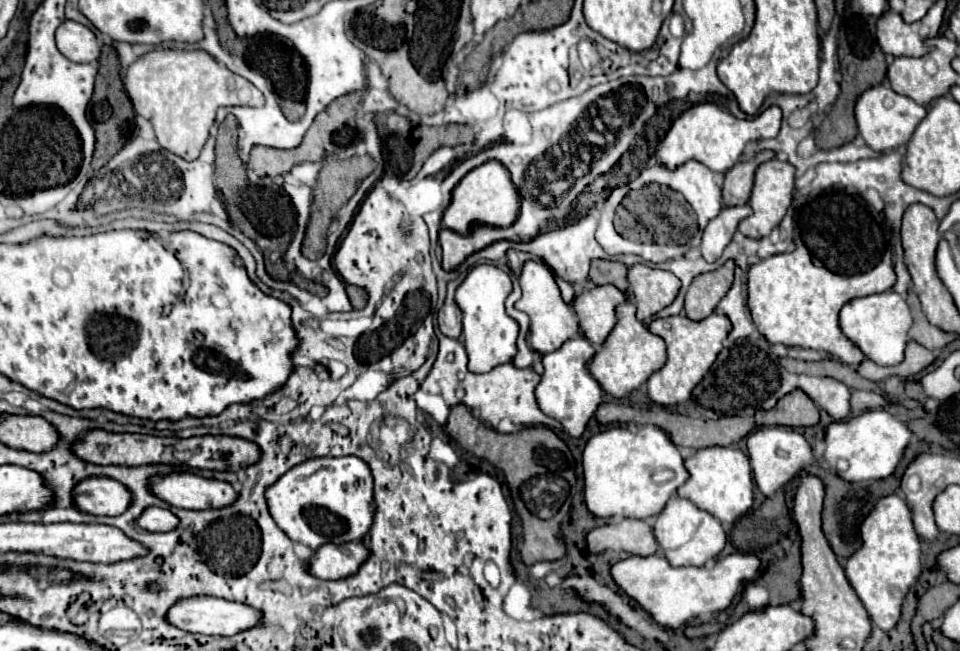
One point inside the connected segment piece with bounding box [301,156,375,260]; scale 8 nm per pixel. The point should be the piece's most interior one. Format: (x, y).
(337, 181)

